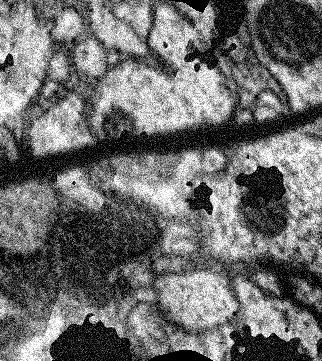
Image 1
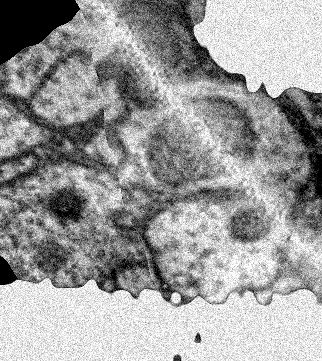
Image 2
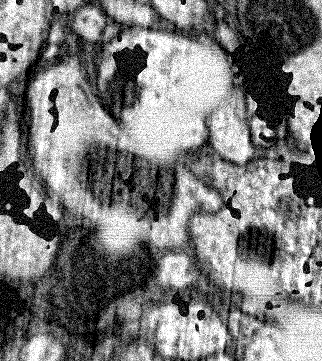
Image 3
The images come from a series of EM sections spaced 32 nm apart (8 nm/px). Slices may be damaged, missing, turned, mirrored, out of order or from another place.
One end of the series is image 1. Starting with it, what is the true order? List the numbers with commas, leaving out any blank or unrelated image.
1, 3, 2

